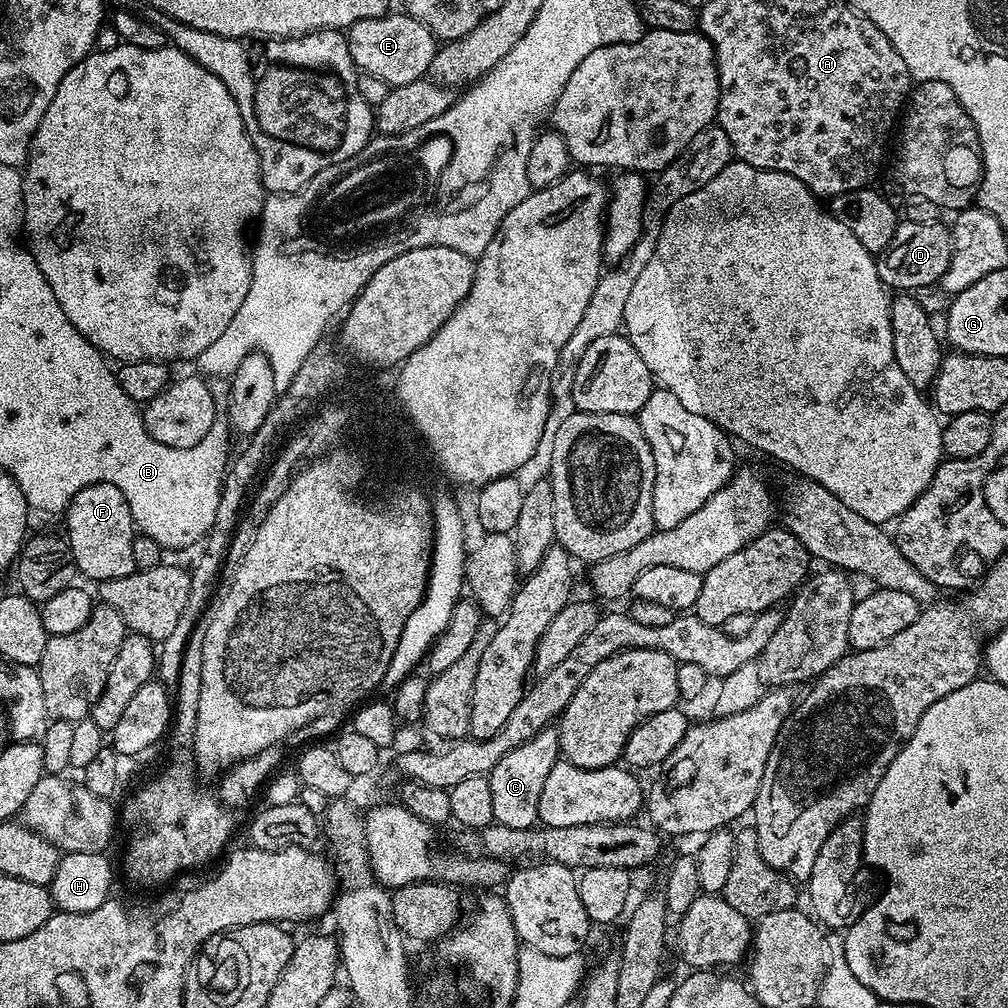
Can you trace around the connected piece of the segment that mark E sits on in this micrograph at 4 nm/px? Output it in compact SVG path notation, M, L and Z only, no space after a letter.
M392 10L378 18L362 18L350 25L346 35L350 58L356 63L357 69L374 74L374 78L382 78L382 82L386 82L389 88L425 79L438 47L436 35L422 26L418 18L403 10Z

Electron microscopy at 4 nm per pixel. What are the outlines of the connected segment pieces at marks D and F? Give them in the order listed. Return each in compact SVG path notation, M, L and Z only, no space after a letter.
M901 219L888 247L879 253L876 269L880 280L889 290L916 290L935 285L946 272L952 257L952 233L947 223L923 224Z
M98 482L78 490L68 504L68 533L66 539L72 547L77 573L81 577L89 576L93 582L112 580L115 576L128 576L137 571L134 562L134 525L130 506L118 490L110 482Z

